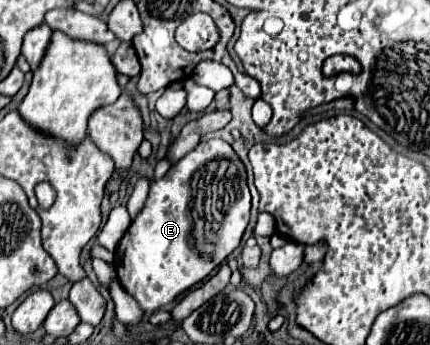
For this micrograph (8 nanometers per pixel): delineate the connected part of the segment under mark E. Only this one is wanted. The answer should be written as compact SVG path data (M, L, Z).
M204 140L166 172L162 180L150 184L148 200L142 212L126 230L116 248L116 276L122 288L140 304L144 312L154 312L172 304L182 292L204 280L232 250L250 220L250 190L246 184L246 168L232 146L222 140Z

